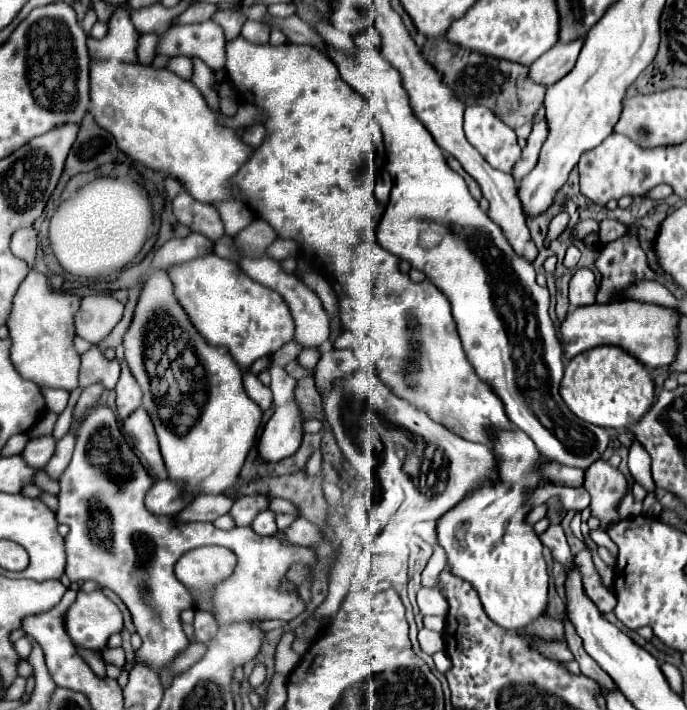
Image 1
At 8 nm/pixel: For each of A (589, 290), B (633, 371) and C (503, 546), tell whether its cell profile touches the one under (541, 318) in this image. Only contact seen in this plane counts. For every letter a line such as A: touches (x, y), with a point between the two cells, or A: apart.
A: apart
B: touches (568, 407)
C: touches (530, 440)

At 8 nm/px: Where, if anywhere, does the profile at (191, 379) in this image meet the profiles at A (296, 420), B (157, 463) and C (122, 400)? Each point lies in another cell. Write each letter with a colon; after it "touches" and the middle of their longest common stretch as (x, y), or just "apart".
A: touches (259, 432)
B: touches (157, 438)
C: touches (136, 380)

